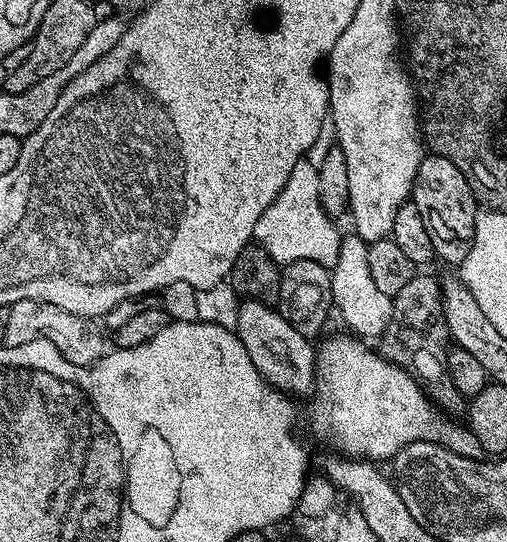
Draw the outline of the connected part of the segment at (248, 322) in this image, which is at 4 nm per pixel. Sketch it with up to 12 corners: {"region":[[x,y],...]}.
{"region":[[260,300],[234,331],[273,388],[313,391],[315,345]]}

